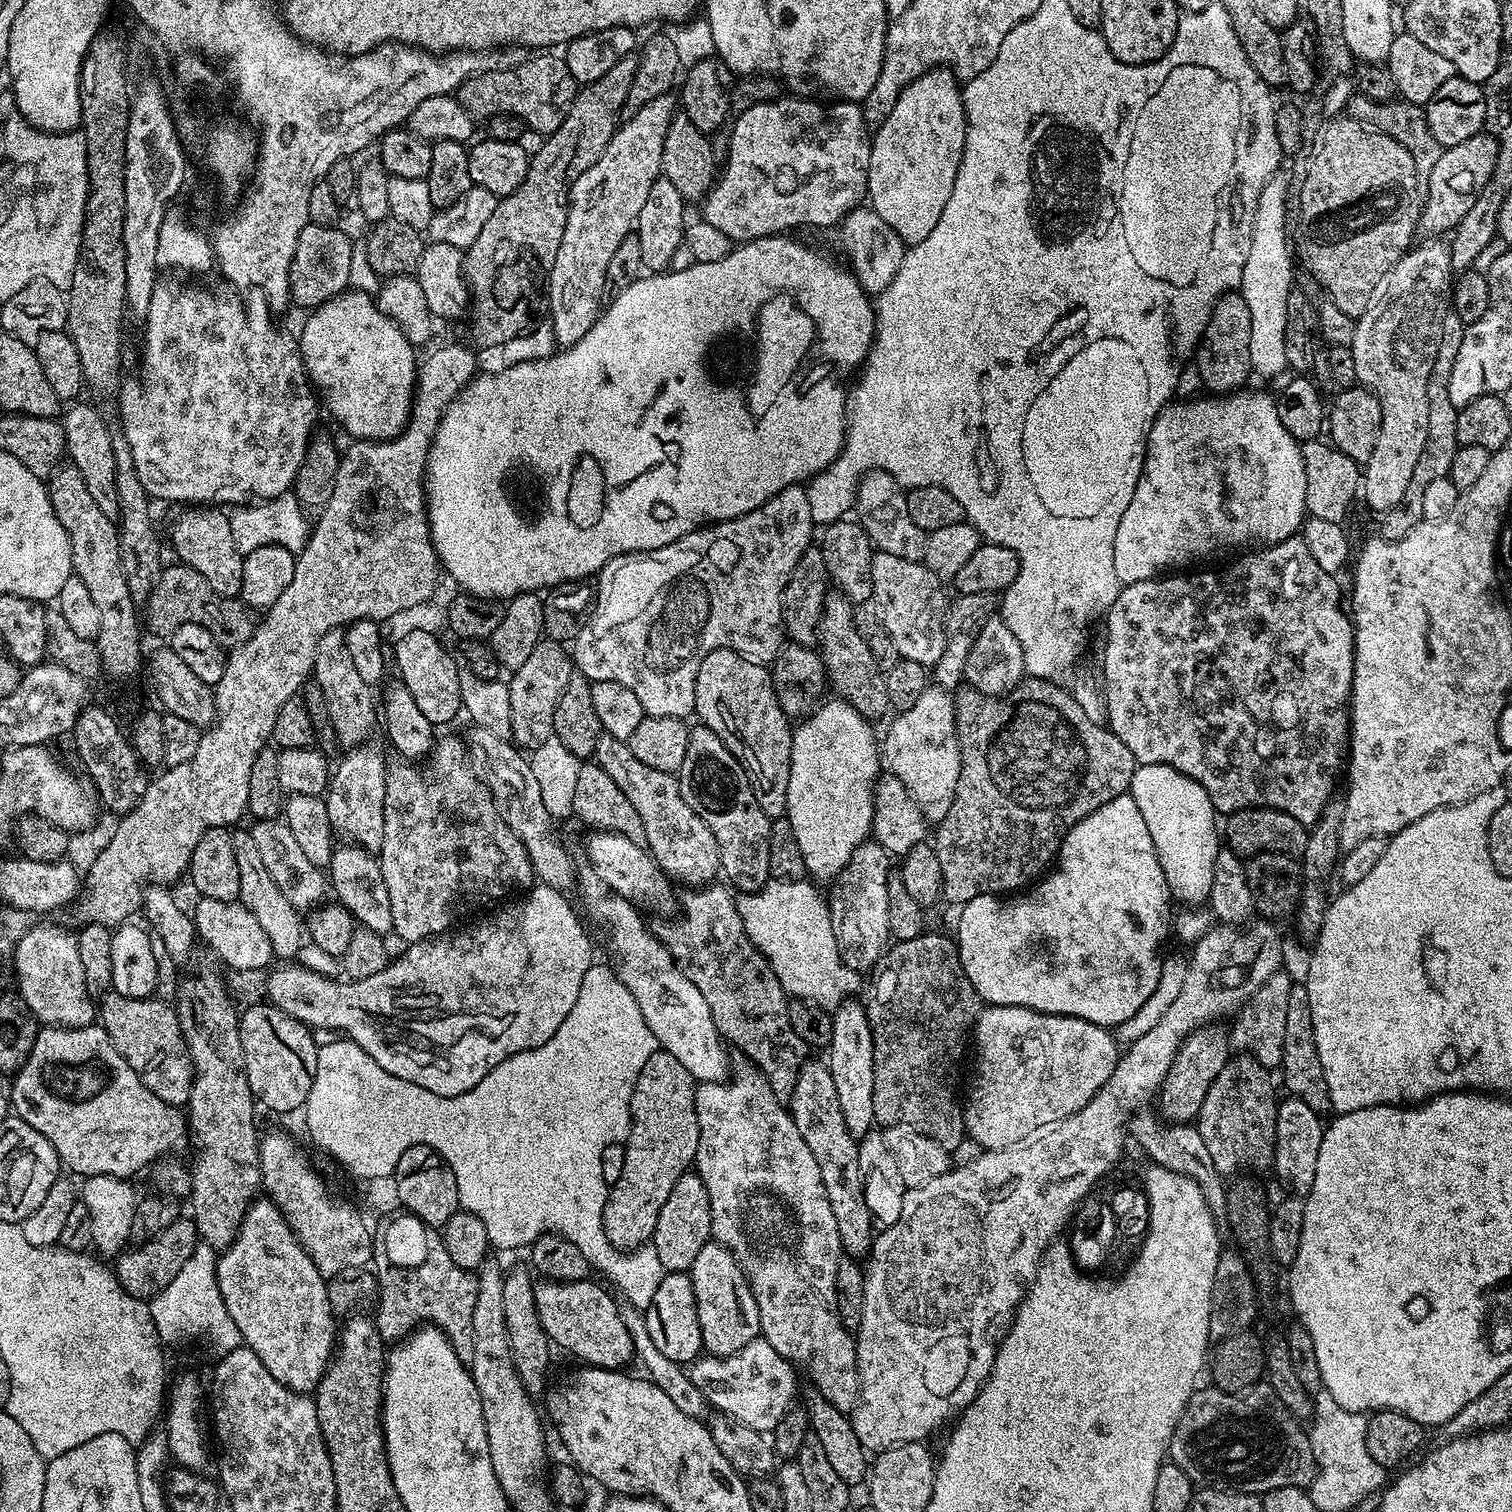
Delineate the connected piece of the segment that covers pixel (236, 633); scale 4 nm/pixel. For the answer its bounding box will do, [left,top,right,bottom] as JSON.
[142,562,254,650]

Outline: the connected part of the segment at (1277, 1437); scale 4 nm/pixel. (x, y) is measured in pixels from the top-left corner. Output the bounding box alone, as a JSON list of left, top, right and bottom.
[1167,1382,1317,1494]

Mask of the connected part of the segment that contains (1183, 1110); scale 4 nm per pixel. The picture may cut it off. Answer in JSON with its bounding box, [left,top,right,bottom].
[1158,1026,1230,1123]

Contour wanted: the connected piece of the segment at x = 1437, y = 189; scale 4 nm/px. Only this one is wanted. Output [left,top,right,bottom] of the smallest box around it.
[1418,130,1498,238]

